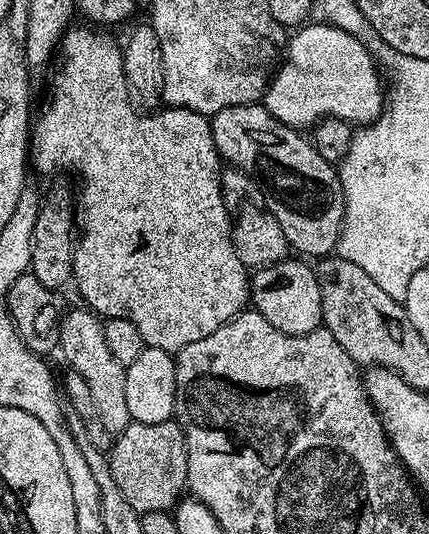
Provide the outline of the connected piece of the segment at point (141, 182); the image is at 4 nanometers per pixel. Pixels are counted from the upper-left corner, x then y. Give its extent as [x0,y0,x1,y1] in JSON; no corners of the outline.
[29,25,249,353]

